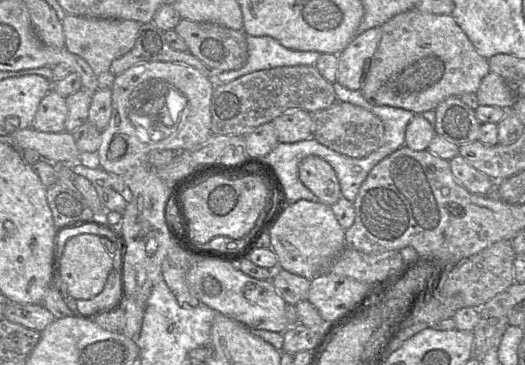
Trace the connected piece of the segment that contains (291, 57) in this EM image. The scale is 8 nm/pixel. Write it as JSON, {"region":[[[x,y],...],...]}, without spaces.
{"region":[[[246,35],[248,60],[238,69],[216,72],[213,76],[215,84],[225,84],[255,71],[277,67],[315,66],[320,53],[316,51],[295,51],[284,47],[271,36],[255,37]]]}

